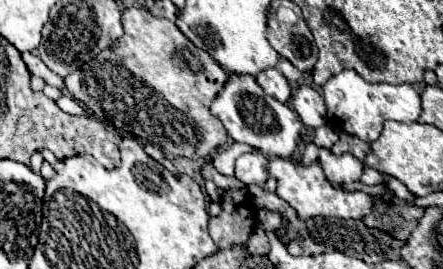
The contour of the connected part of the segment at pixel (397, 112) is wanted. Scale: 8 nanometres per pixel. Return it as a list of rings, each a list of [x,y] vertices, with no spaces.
[[[344,70],[322,86],[326,120],[336,132],[348,132],[372,144],[378,140],[382,120],[416,122],[420,118],[420,94],[410,84],[370,84],[356,70]]]

